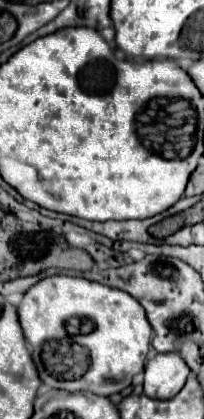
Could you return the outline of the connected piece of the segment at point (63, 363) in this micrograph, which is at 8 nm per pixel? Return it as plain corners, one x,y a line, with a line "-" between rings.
52,275
44,277
26,291
22,303
18,305
18,319
24,331
24,339
32,347
32,361
38,369
38,375
50,389
66,389
72,393
90,391
94,395
110,397
126,389
132,377
144,371
152,327
148,325
144,307
128,293
82,277

